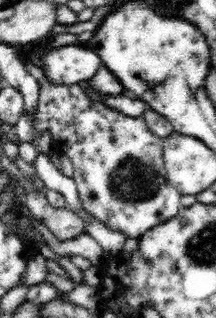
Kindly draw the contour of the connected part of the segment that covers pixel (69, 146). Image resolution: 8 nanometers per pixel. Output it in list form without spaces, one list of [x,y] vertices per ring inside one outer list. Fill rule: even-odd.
[[[29,61],[26,62],[25,69],[38,80],[40,91],[34,119],[24,114],[17,121],[18,140],[30,143],[33,148],[40,137],[39,134],[45,130],[51,132],[54,150],[66,154],[73,163],[74,173],[71,178],[77,183],[81,202],[87,212],[109,226],[111,230],[124,233],[131,239],[140,239],[145,232],[171,220],[183,208],[182,194],[172,189],[165,180],[166,168],[162,157],[164,139],[151,132],[143,117],[131,118],[103,103],[93,102],[85,95],[83,87],[79,84],[65,86],[49,83],[41,67]]]

